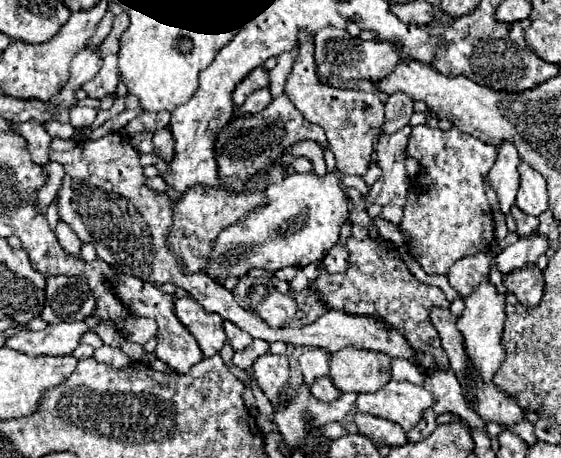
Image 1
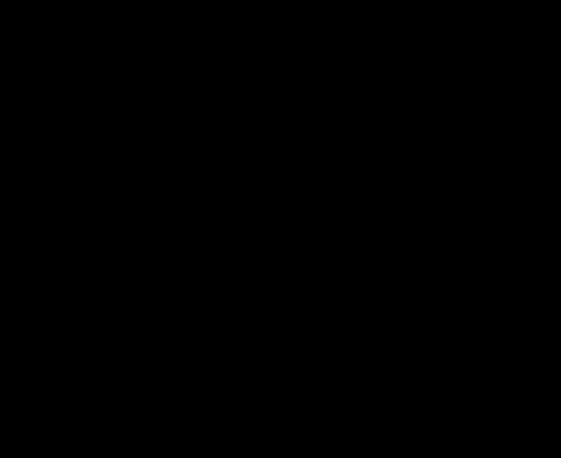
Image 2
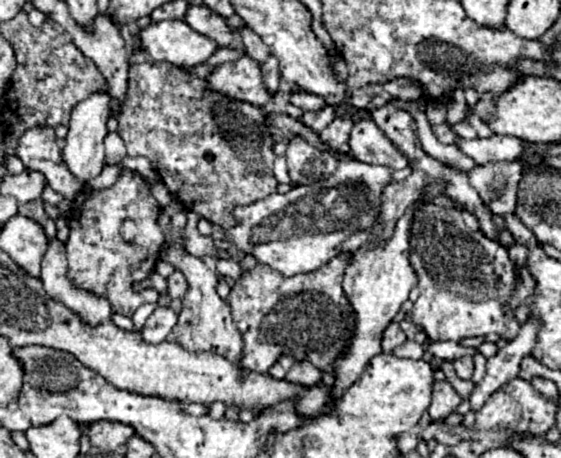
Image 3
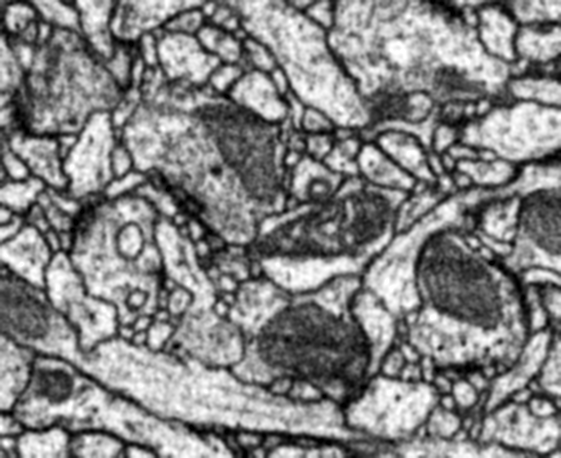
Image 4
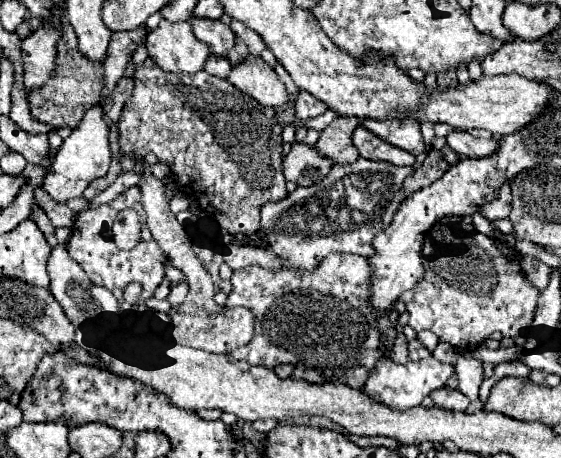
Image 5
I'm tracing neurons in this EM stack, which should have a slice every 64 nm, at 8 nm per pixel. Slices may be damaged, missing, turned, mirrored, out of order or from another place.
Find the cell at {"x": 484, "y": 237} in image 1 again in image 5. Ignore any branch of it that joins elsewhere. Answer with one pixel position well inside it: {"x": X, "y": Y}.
{"x": 92, "y": 246}

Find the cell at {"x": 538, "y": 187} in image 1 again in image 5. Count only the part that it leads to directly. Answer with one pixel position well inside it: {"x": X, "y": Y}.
{"x": 23, "y": 254}

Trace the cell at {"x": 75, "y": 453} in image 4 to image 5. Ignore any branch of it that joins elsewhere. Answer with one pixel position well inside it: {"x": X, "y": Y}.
{"x": 95, "y": 443}

